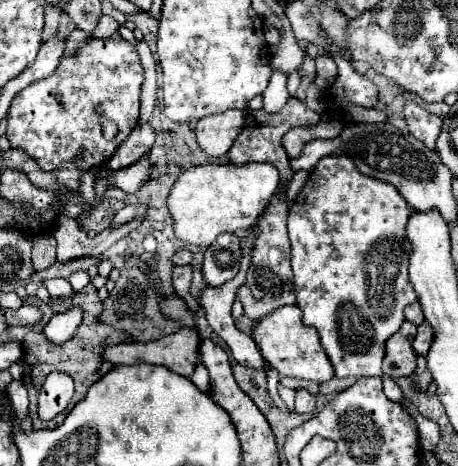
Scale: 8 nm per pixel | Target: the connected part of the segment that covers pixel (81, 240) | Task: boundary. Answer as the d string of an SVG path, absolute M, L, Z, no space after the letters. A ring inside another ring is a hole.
M60 214L56 218L54 228L54 238L58 242L58 260L68 262L80 256L98 256L104 250L108 250L114 242L128 236L128 232L132 232L132 228L124 224L120 228L106 228L102 234L88 238L84 228L74 218Z

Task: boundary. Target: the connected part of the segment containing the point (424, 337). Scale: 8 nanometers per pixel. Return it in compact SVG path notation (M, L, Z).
M420 324L418 326L418 334L414 338L414 350L420 354L420 356L426 356L430 346L432 346L432 340L434 340L434 330L432 326L428 324Z

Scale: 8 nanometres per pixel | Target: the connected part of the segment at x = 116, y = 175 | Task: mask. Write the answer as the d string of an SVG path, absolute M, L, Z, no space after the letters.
M144 156L128 168L122 168L118 172L110 172L104 178L98 178L94 184L94 190L98 196L102 196L108 188L120 188L126 194L134 194L150 180L152 170L154 170L154 164Z

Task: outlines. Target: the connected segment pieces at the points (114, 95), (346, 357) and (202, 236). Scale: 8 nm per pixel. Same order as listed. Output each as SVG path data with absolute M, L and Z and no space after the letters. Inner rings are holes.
M120 34L110 38L90 38L74 54L62 56L56 72L40 82L26 86L12 100L8 110L6 136L12 148L24 150L45 172L54 172L57 182L66 189L79 192L79 179L84 170L100 166L112 158L118 144L138 124L140 112L140 86L144 82L144 70L136 48ZM60 94L60 100L56 96ZM98 112L112 118L118 124L116 144L102 136L98 124ZM82 152L82 160L74 164L74 158Z
M346 154L320 158L290 208L288 238L292 244L292 270L298 306L304 312L304 324L318 330L338 378L382 376L380 366L384 358L384 344L406 320L404 308L418 300L408 278L408 256L412 246L406 238L406 224L410 214L410 204L392 184L360 174L354 160Z
M204 164L182 172L168 196L176 238L184 244L210 246L222 232L248 230L266 210L278 182L280 174L272 164Z

